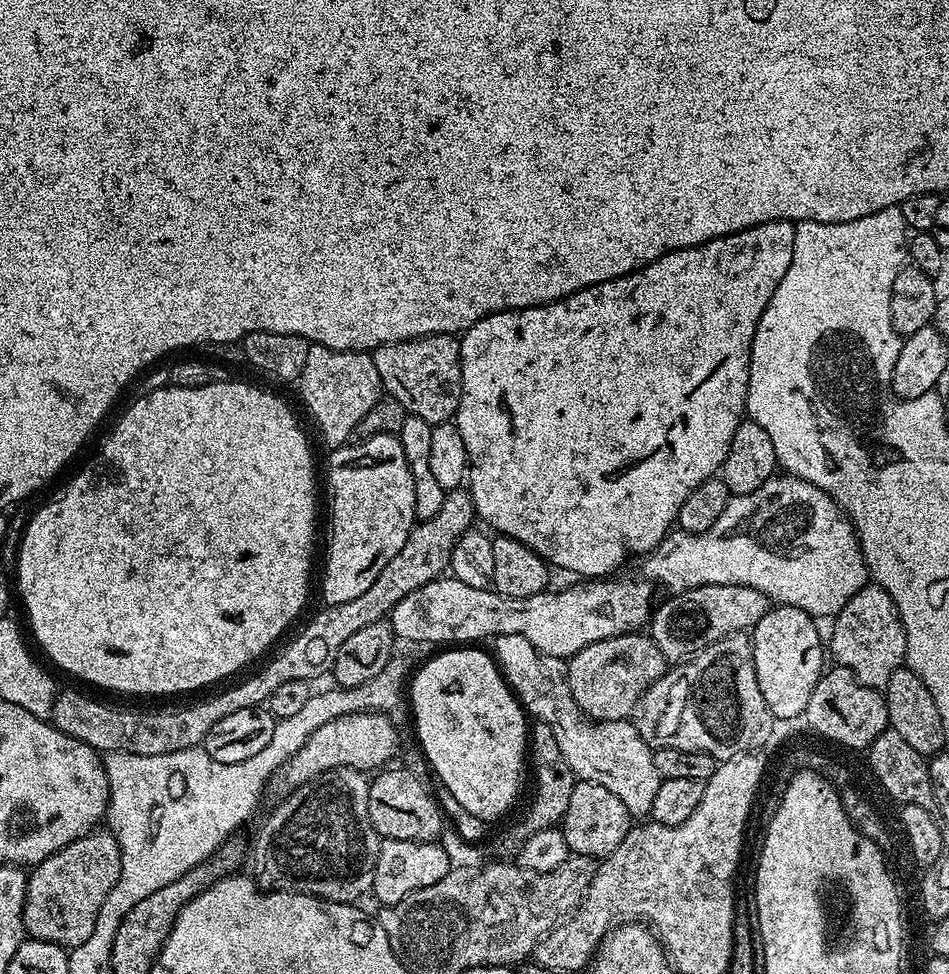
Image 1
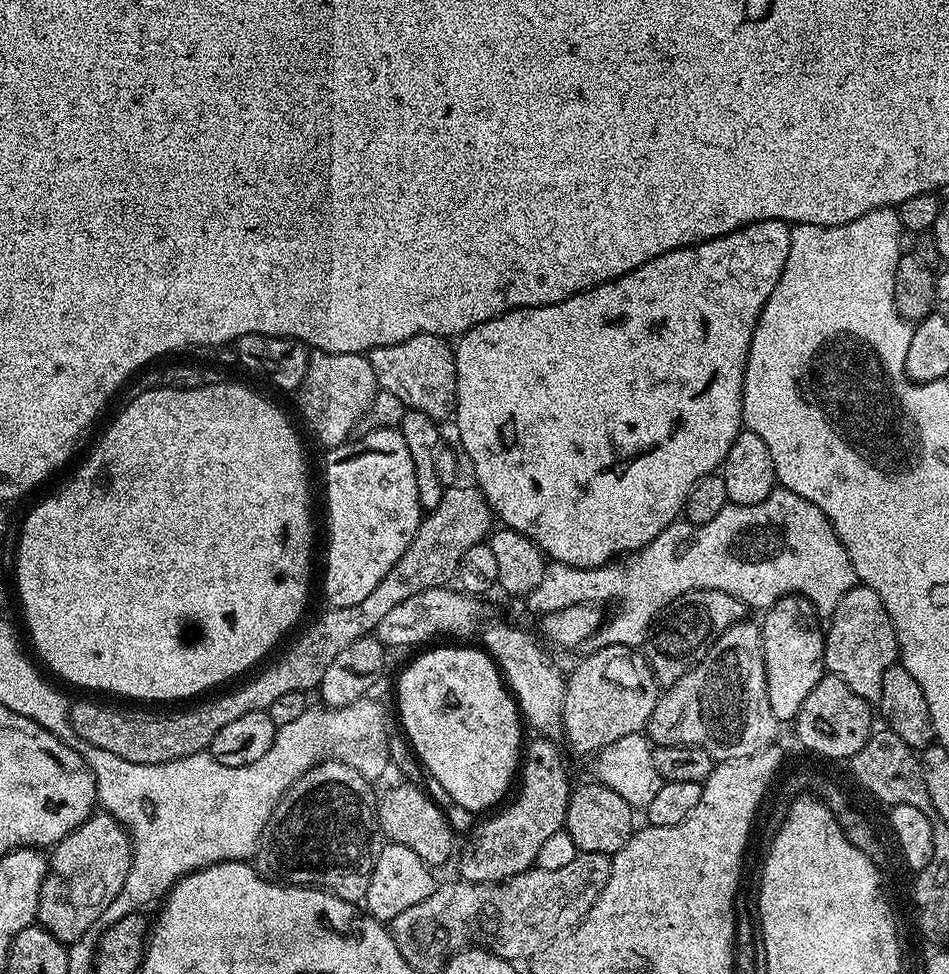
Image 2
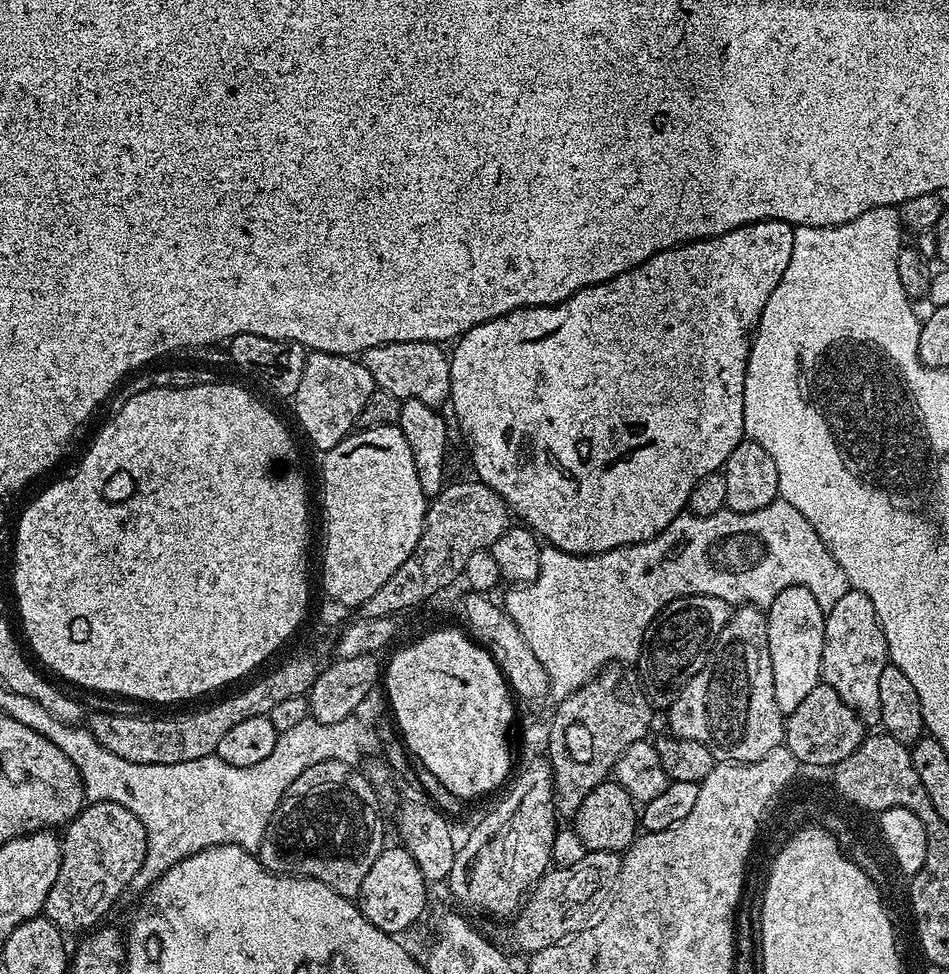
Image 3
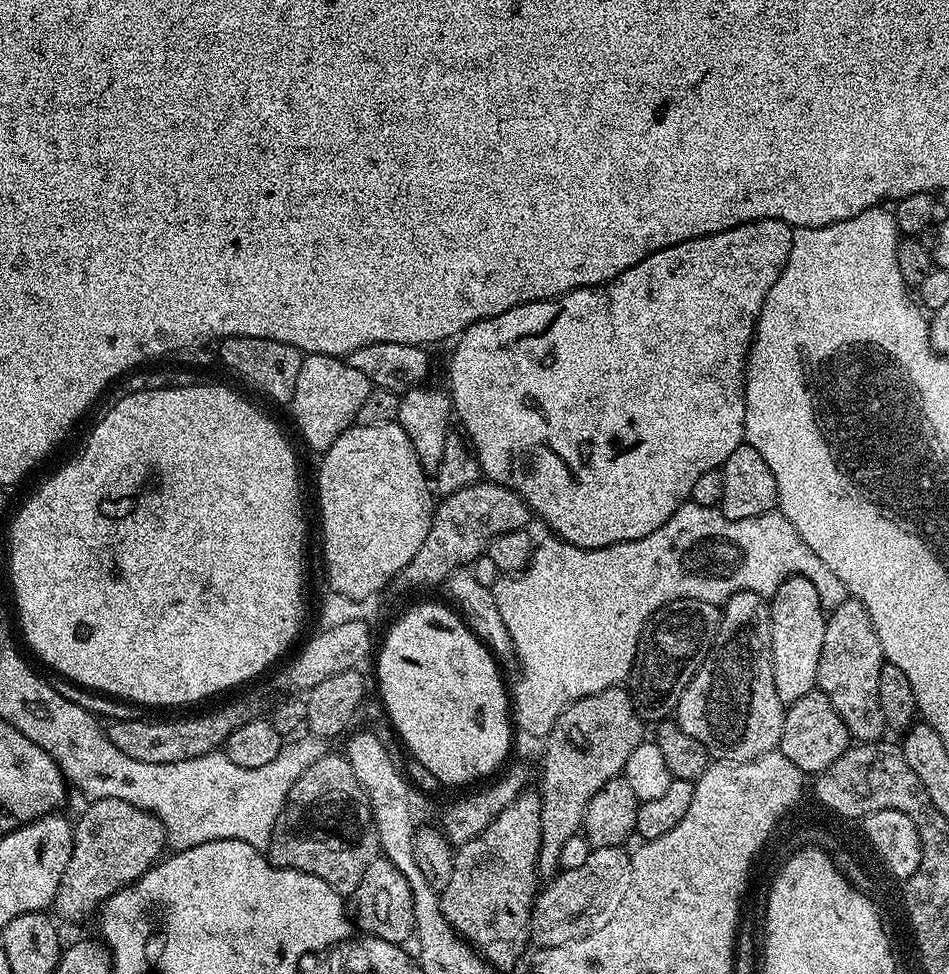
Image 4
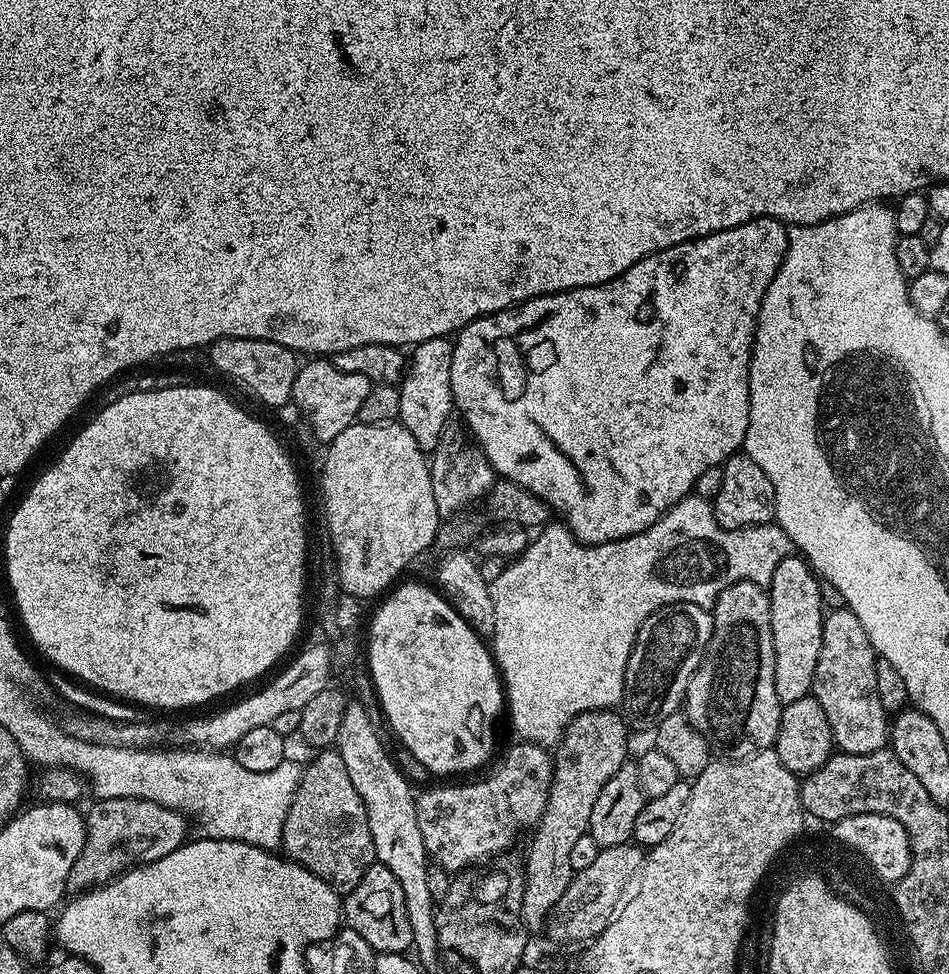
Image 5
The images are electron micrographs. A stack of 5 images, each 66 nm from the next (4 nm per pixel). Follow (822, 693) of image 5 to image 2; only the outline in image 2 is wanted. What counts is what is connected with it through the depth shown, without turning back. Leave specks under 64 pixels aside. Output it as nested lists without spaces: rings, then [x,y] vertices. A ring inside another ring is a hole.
[[[857,586],[848,591],[838,602],[838,606],[833,610],[830,617],[830,623],[827,625],[826,635],[824,637],[824,666],[831,675],[842,678],[858,698],[869,702],[879,701],[882,694],[882,678],[886,670],[892,664],[897,663],[898,649],[896,646],[896,627],[892,625],[890,614],[886,614],[886,606],[878,594],[874,594],[872,588]]]

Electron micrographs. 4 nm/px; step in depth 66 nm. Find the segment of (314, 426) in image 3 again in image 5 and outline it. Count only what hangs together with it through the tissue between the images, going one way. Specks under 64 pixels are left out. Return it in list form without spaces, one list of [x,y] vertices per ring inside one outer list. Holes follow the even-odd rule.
[[[312,358],[309,364],[301,363],[296,369],[292,400],[300,409],[301,417],[308,420],[310,426],[321,438],[331,442],[342,434],[351,424],[357,423],[356,415],[362,410],[362,402],[366,394],[370,394],[372,381],[363,374],[346,374],[346,370],[338,370],[331,359]]]

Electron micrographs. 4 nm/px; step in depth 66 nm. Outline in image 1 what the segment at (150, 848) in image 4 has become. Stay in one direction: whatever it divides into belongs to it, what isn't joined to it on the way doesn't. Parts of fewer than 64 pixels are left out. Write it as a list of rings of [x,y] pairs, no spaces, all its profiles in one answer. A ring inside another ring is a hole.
[[[93,830],[50,854],[27,873],[24,930],[31,939],[59,944],[65,950],[82,946],[98,922],[102,902],[114,890],[122,870],[122,854],[111,831]]]

